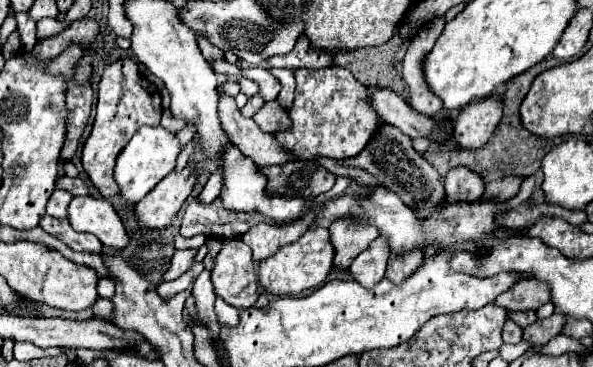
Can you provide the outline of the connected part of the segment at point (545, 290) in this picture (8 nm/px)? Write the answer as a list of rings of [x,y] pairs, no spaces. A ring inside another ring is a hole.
[[[535,278],[531,280],[521,280],[517,282],[511,290],[503,292],[495,304],[505,308],[507,312],[517,312],[517,310],[537,310],[539,306],[551,302],[549,296],[549,286],[543,282],[537,282]]]

